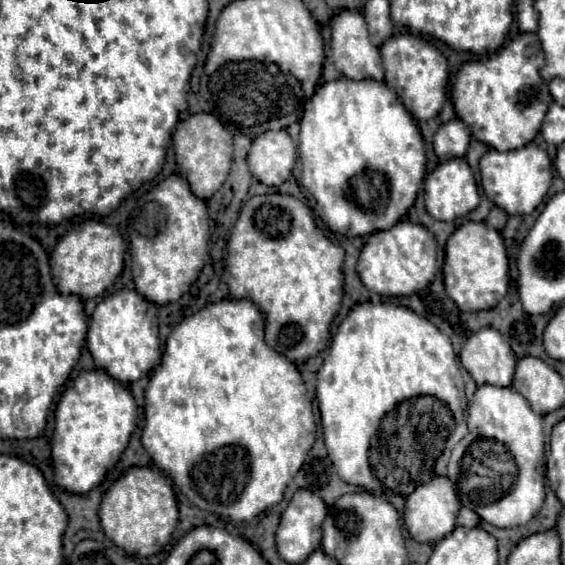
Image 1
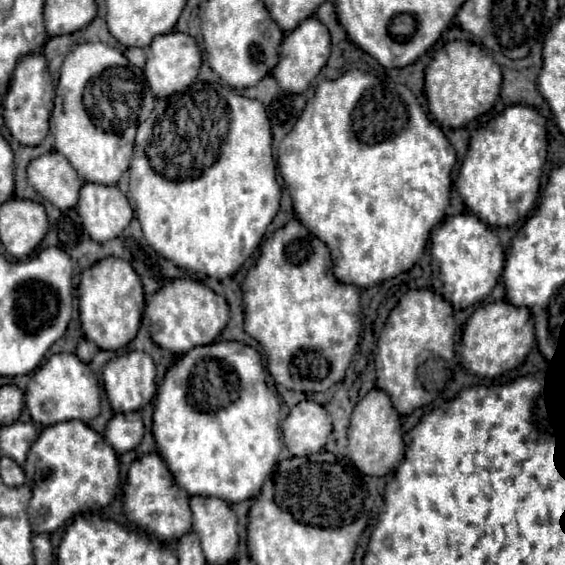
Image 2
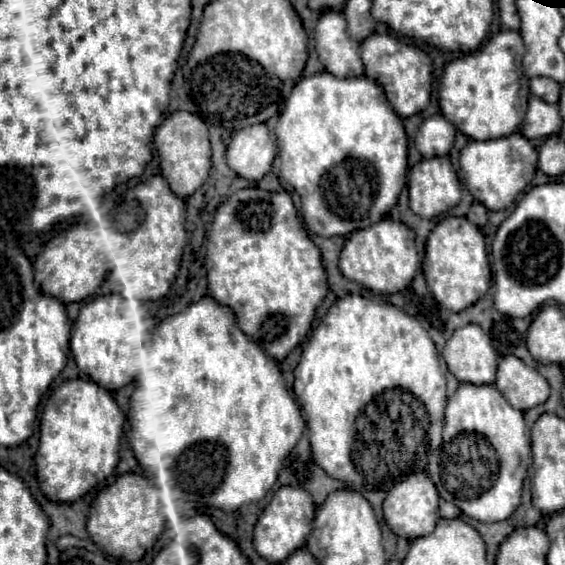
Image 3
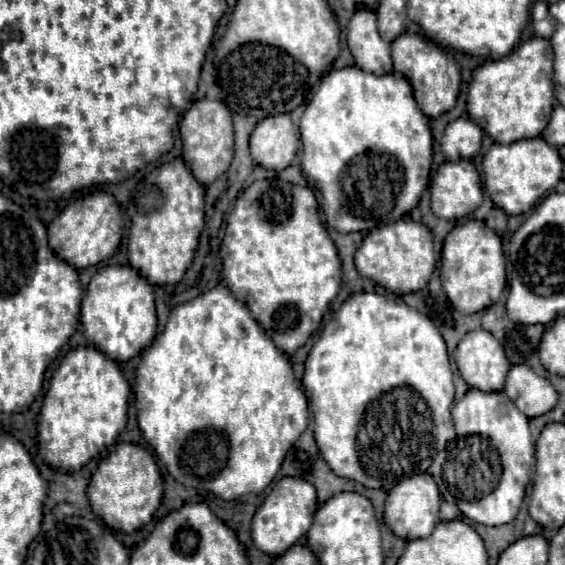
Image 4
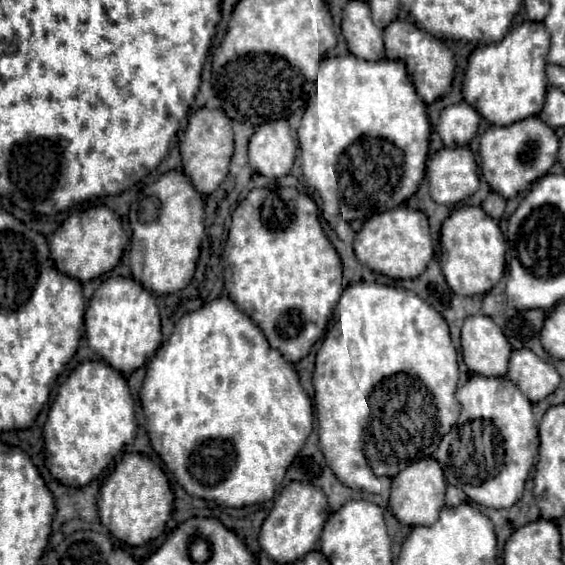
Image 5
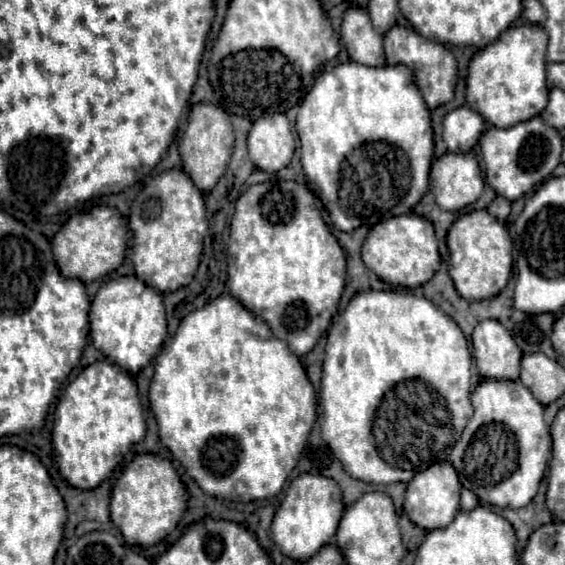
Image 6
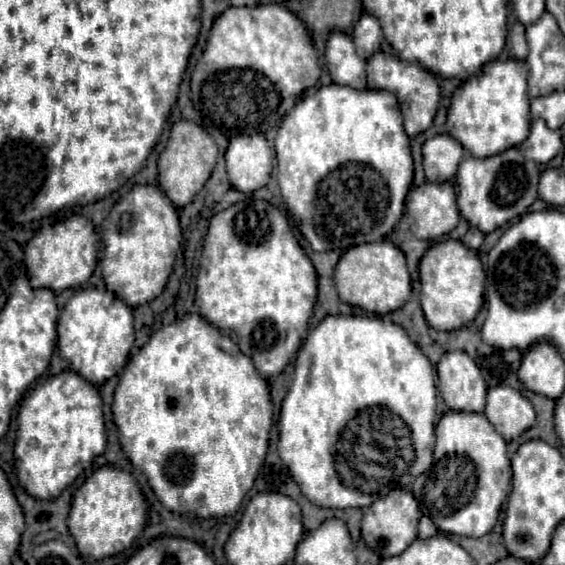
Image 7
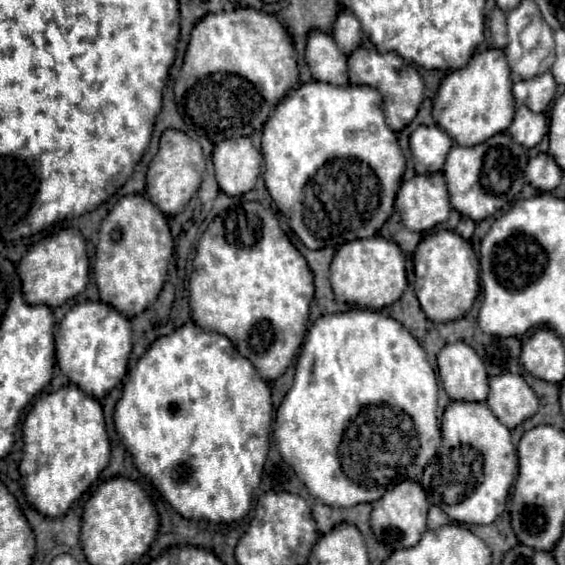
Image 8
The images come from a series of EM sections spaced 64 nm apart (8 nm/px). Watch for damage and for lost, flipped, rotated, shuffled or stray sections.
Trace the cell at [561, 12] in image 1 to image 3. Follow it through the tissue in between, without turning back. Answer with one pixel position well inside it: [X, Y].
[542, 24]

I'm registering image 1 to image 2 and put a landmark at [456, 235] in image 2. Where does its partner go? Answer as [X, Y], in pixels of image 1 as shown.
[137, 361]

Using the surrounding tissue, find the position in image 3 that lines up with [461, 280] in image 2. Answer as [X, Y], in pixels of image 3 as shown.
[110, 320]

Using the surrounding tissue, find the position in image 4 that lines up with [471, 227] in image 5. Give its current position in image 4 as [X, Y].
[474, 243]

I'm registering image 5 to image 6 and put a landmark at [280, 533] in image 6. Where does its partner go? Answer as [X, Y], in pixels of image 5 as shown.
[268, 541]

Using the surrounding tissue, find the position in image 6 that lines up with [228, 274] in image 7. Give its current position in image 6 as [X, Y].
[258, 257]

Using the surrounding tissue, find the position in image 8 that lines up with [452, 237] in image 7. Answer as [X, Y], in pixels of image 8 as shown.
[443, 226]

